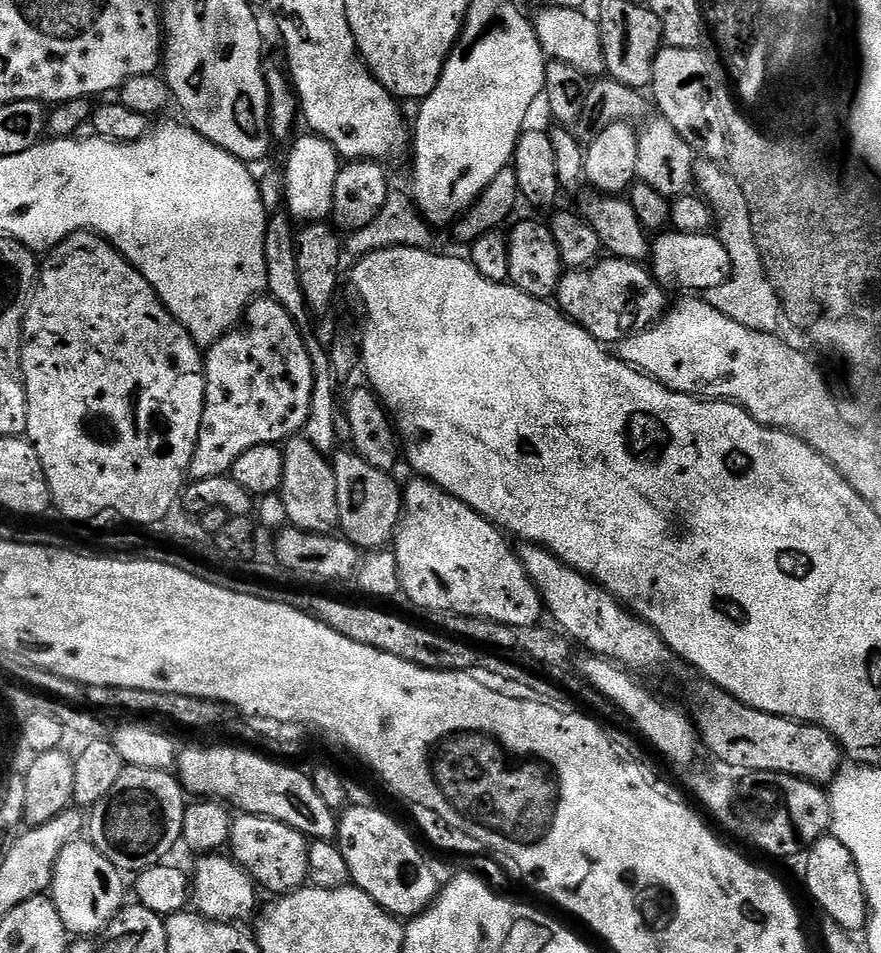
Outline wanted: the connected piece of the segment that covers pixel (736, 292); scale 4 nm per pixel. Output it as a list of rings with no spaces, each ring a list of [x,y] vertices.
[[[710,158],[695,161],[693,183],[696,188],[698,186],[699,195],[712,211],[716,235],[722,246],[726,247],[731,262],[731,274],[727,280],[722,285],[710,287],[702,293],[702,299],[742,326],[759,332],[775,333],[779,322],[782,322],[781,304],[764,270],[752,232],[751,214],[740,184],[723,165]]]

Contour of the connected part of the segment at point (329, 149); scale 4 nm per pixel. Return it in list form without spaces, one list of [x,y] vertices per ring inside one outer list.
[[[307,135],[293,142],[288,161],[284,164],[284,200],[288,203],[286,212],[296,222],[324,222],[332,215],[334,182],[338,182],[342,158],[334,146],[326,142],[326,138]]]

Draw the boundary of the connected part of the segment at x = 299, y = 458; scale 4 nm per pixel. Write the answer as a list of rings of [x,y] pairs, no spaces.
[[[297,434],[282,448],[284,469],[278,495],[284,500],[288,524],[304,532],[331,533],[340,523],[338,518],[338,482],[334,482],[332,461],[315,449],[304,434]]]

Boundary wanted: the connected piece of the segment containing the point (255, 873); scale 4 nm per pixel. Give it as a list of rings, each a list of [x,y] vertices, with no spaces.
[[[247,814],[237,815],[233,819],[227,843],[227,847],[232,848],[231,859],[235,860],[263,891],[265,888],[266,891],[272,892],[271,894],[293,892],[295,888],[305,887],[308,878],[308,845],[309,841],[298,830],[265,816]]]

